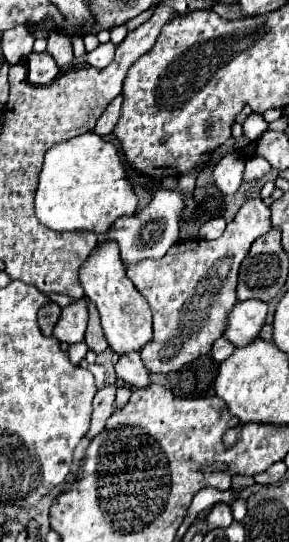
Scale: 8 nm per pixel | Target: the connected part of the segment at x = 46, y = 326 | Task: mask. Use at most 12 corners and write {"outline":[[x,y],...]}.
{"outline":[[46,303],[38,311],[42,335],[52,335],[60,305]]}

